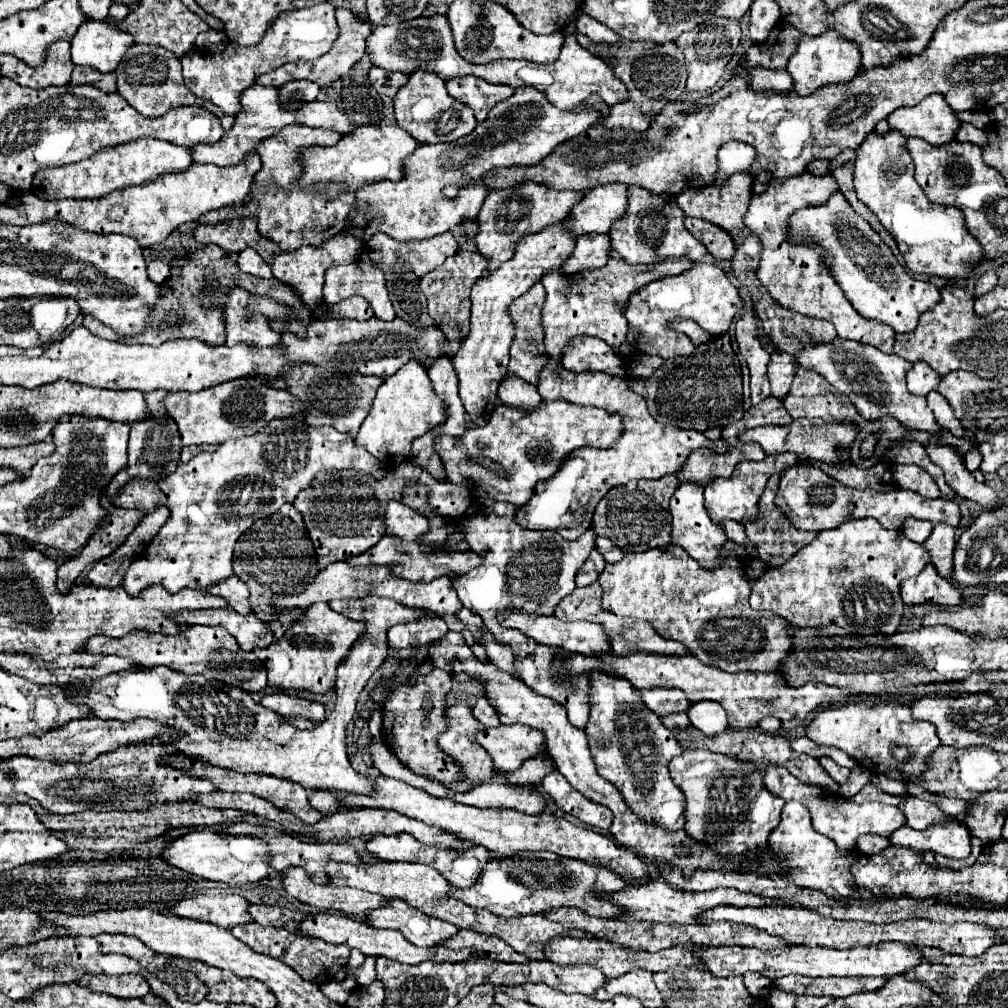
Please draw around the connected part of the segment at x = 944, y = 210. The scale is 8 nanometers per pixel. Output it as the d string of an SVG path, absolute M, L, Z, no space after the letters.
M889 131L885 137L871 133L857 149L855 193L893 235L897 247L913 273L937 275L947 281L969 279L983 259L983 245L965 227L959 207L935 205L927 199L913 177L913 161L905 149L905 137Z

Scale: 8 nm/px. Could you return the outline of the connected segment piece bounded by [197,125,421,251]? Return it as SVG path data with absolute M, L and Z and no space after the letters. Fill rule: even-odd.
M369 125L357 127L351 135L345 135L333 147L307 147L301 151L303 175L289 191L265 191L251 189L249 205L223 207L223 211L211 211L197 219L199 223L219 223L237 215L255 215L259 219L259 233L283 249L297 249L299 245L319 245L331 235L337 235L347 221L355 195L365 185L379 181L401 181L403 161L413 155L421 143L397 125Z

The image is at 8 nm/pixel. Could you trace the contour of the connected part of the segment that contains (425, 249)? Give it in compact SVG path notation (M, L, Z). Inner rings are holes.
M375 233L367 241L369 259L377 265L395 265L395 263L409 263L417 277L439 267L447 257L455 255L459 243L453 233L435 235L423 241L395 241L387 233Z

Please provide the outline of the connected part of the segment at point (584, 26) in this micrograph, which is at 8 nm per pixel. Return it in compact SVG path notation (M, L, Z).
M585 13L577 19L577 31L587 35L593 43L607 43L607 45L611 45L611 43L619 43L621 41L621 35L611 31L607 25L587 17Z

